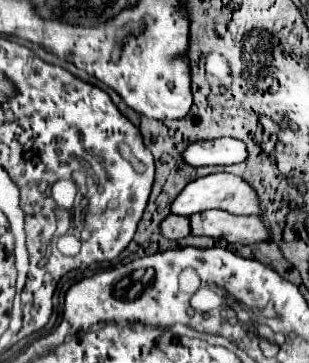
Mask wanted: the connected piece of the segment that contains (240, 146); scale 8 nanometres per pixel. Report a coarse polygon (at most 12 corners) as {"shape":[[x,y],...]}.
{"shape":[[235,138],[199,140],[181,158],[189,166],[237,164],[247,156]]}

